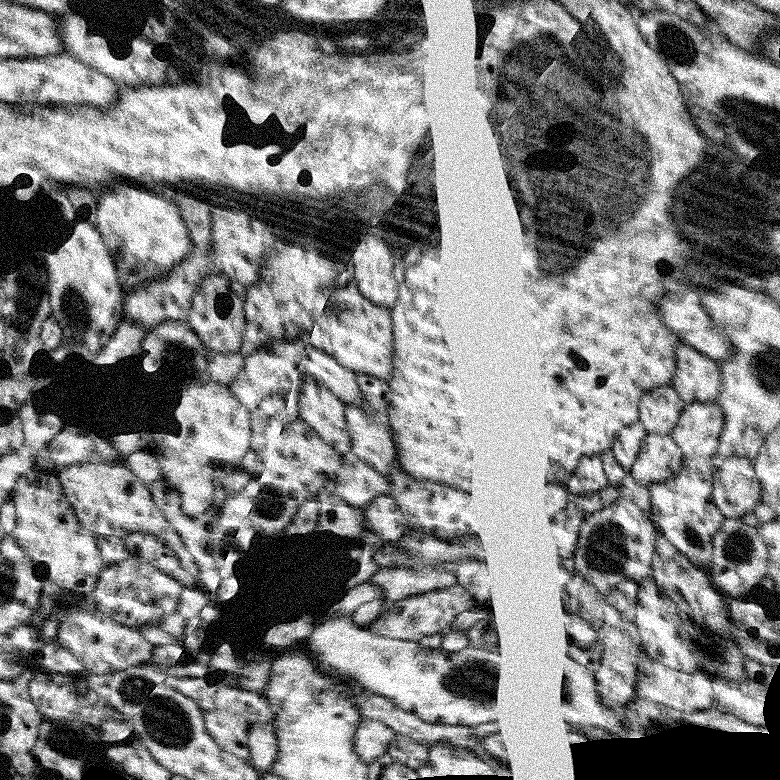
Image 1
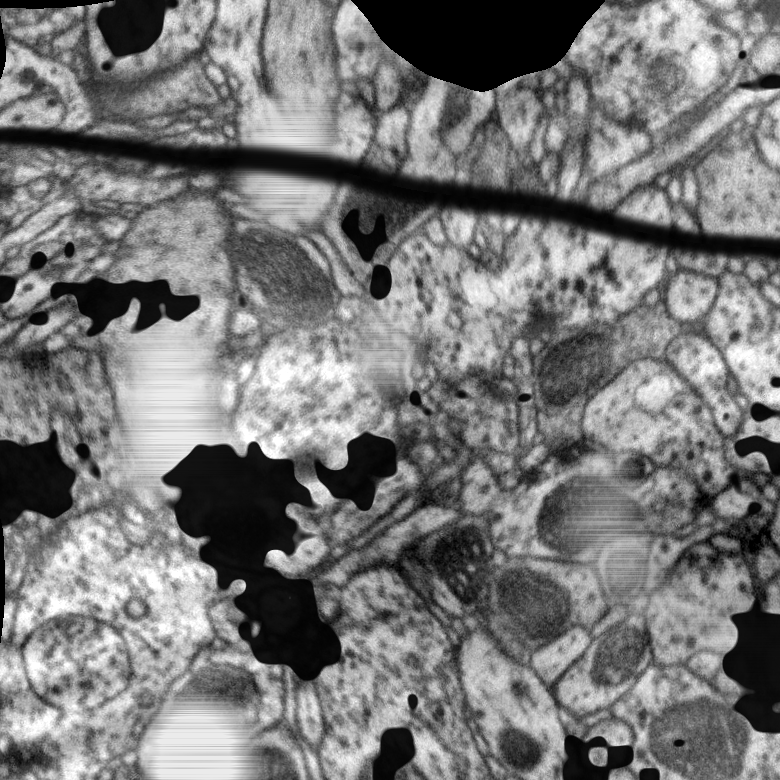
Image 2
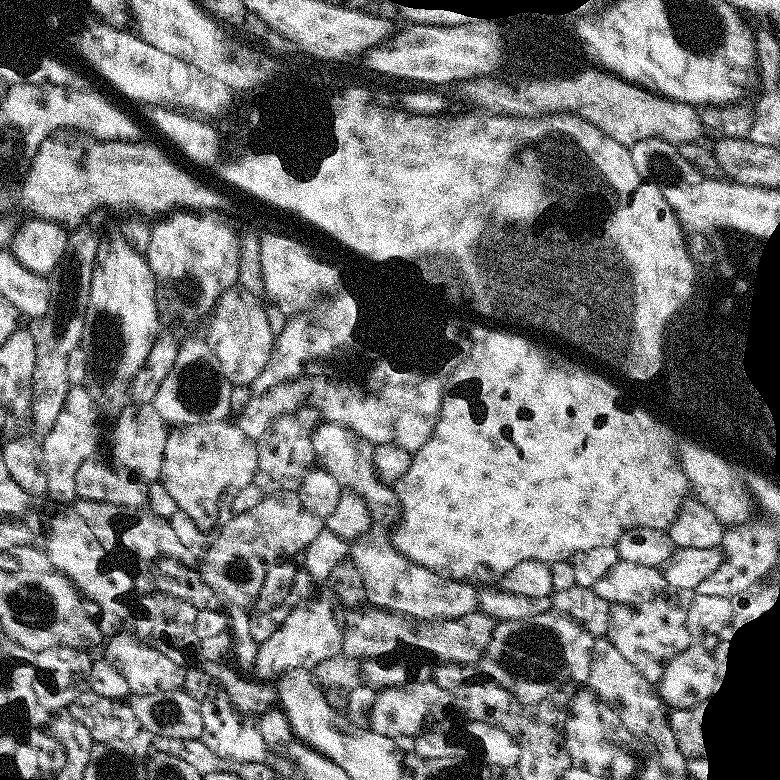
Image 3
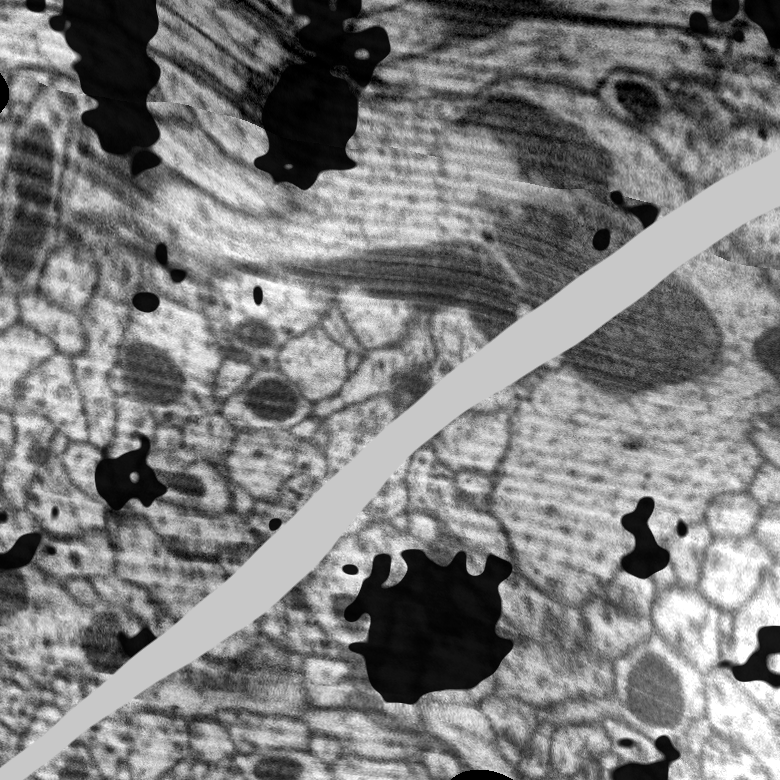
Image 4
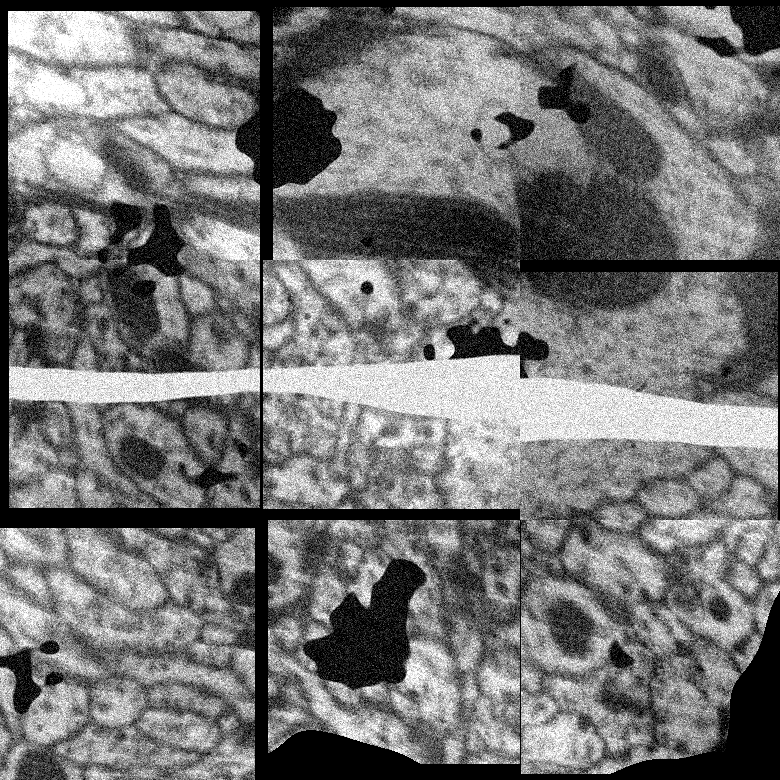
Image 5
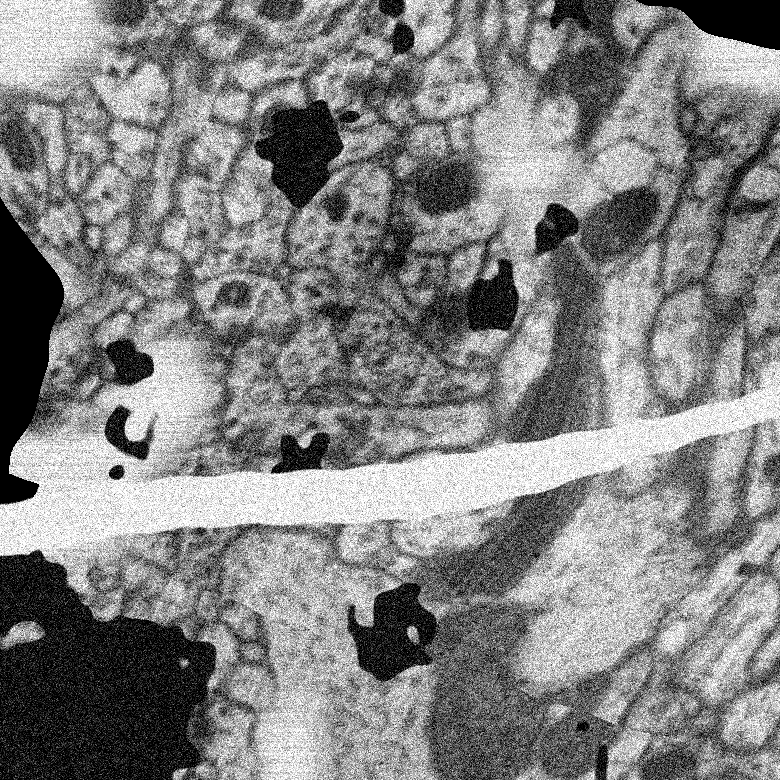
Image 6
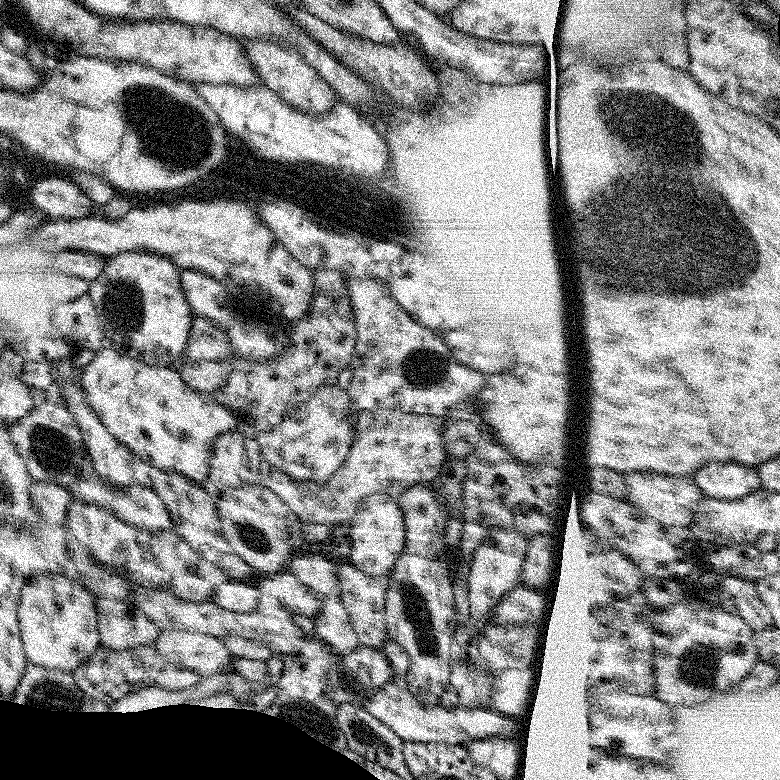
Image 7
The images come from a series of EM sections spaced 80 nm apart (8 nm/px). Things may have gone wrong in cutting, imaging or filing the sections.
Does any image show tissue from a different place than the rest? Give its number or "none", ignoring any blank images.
2

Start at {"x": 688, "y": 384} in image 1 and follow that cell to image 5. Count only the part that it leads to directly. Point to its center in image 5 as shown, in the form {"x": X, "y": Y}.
{"x": 709, "y": 481}

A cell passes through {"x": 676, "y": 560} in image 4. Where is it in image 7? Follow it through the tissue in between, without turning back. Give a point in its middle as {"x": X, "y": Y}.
{"x": 665, "y": 497}

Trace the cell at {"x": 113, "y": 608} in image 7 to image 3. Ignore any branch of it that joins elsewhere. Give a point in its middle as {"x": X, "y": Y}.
{"x": 106, "y": 680}

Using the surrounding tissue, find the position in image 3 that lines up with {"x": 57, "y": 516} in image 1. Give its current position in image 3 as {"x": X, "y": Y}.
{"x": 86, "y": 546}

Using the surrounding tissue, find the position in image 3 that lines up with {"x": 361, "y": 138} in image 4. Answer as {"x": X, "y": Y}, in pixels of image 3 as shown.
{"x": 378, "y": 149}

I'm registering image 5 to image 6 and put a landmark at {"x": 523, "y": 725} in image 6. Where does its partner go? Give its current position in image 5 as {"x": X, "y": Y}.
{"x": 623, "y": 207}

